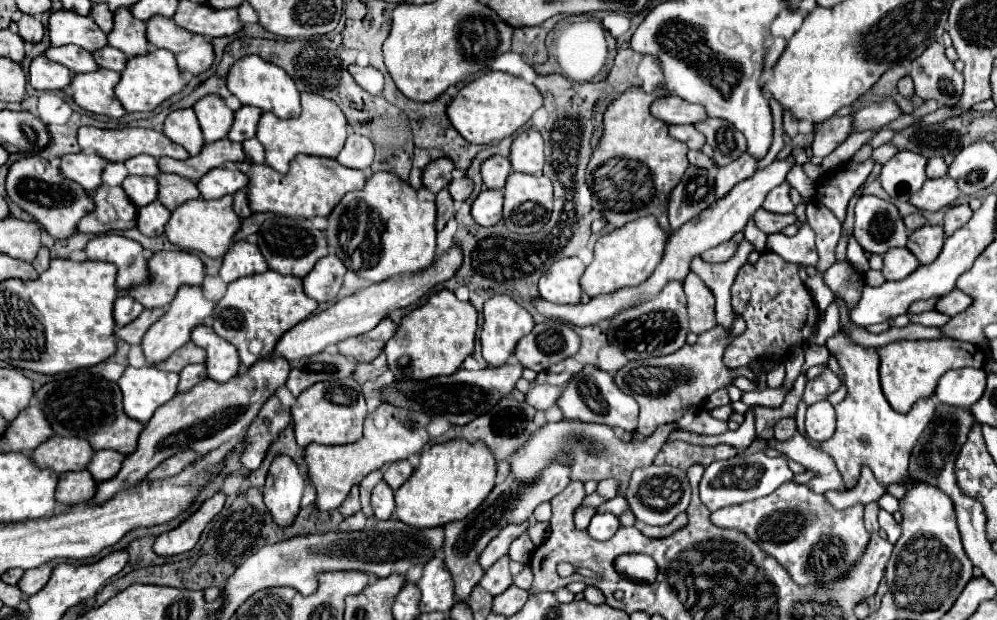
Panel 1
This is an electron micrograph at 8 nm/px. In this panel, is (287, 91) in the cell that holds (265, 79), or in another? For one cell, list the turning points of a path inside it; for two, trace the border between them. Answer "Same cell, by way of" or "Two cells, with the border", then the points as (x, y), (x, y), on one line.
Same cell, by way of (286, 96)

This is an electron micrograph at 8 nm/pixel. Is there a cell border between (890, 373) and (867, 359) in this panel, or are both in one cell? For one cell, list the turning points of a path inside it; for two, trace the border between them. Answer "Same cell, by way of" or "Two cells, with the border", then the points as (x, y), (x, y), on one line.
Two cells, with the border (876, 349), (880, 362), (879, 376), (881, 388), (887, 402), (889, 402), (895, 412), (908, 414), (918, 400), (933, 398)

